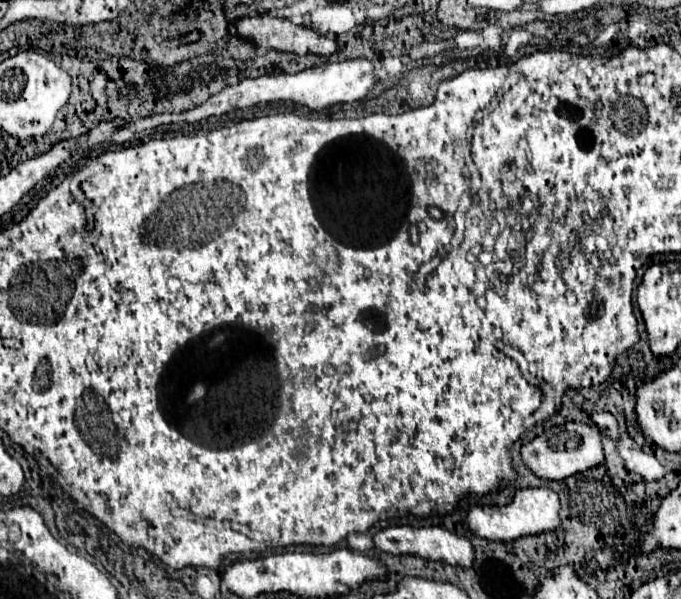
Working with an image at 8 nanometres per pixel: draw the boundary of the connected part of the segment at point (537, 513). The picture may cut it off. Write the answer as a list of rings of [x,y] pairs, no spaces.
[[[519,489],[513,501],[505,507],[473,507],[467,515],[465,525],[477,535],[497,543],[513,543],[525,535],[539,535],[539,533],[553,533],[561,527],[561,499],[551,489]]]

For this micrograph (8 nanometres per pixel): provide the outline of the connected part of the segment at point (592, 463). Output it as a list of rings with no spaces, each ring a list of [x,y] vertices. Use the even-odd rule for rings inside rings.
[[[565,423],[561,427],[551,427],[541,437],[523,445],[521,455],[523,455],[523,461],[527,463],[527,467],[535,475],[539,475],[543,479],[551,479],[551,481],[561,481],[561,479],[573,477],[577,473],[583,473],[587,469],[601,467],[605,463],[601,433],[585,423]]]

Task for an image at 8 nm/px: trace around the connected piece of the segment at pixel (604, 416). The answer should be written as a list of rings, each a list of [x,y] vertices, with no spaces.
[[[597,411],[597,413],[593,413],[593,421],[597,423],[597,427],[599,427],[609,439],[619,439],[619,425],[617,425],[617,419],[615,419],[611,413]]]

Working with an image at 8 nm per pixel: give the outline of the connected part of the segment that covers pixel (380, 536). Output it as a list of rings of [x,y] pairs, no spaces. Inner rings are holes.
[[[389,527],[385,531],[379,531],[375,535],[375,547],[391,553],[391,555],[401,555],[401,553],[411,553],[411,555],[419,555],[425,559],[433,559],[433,561],[443,561],[449,565],[459,565],[469,569],[471,563],[475,563],[475,547],[473,543],[457,533],[445,531],[441,527]]]

